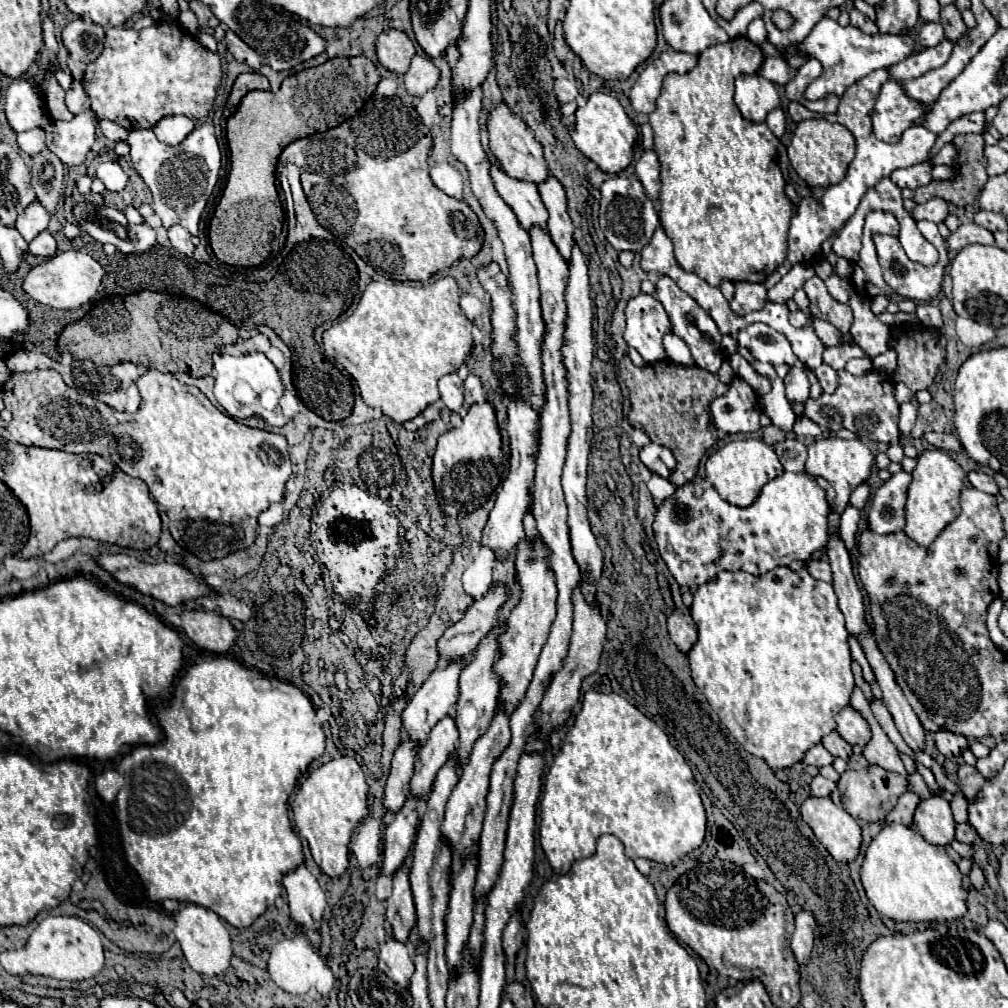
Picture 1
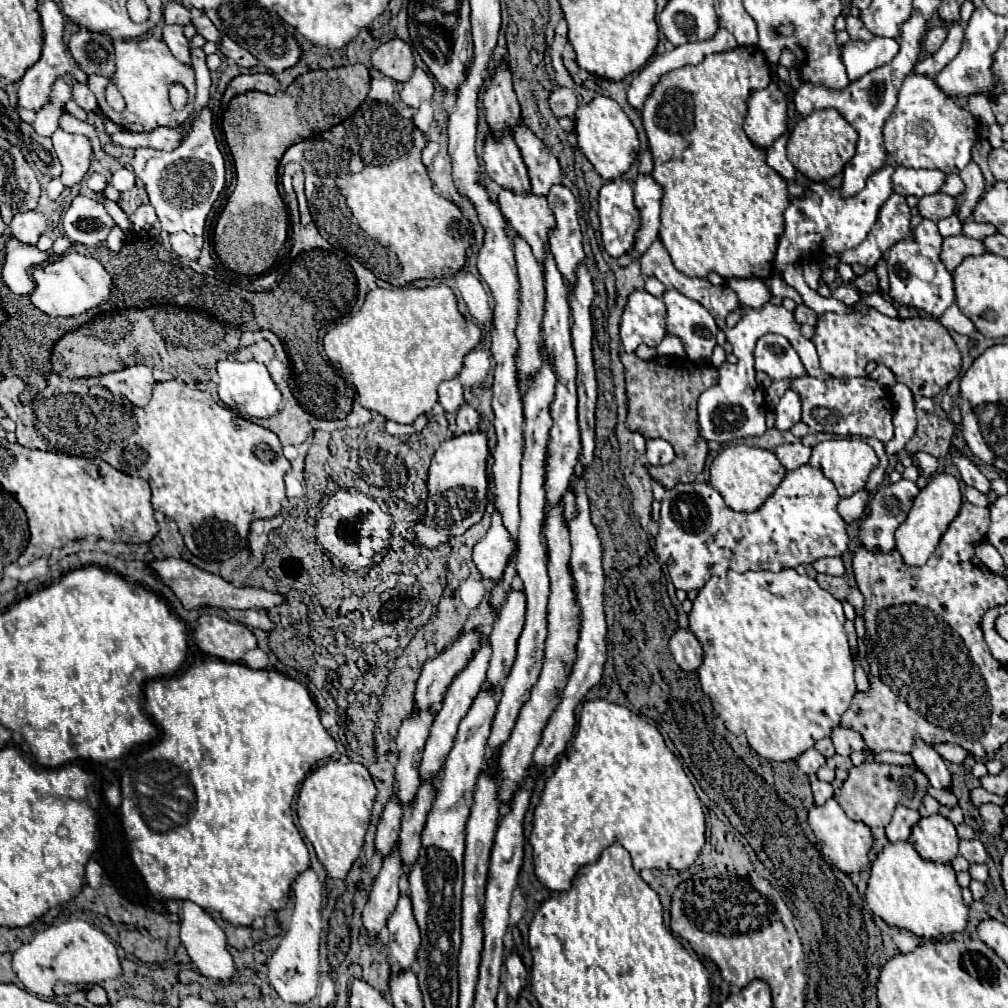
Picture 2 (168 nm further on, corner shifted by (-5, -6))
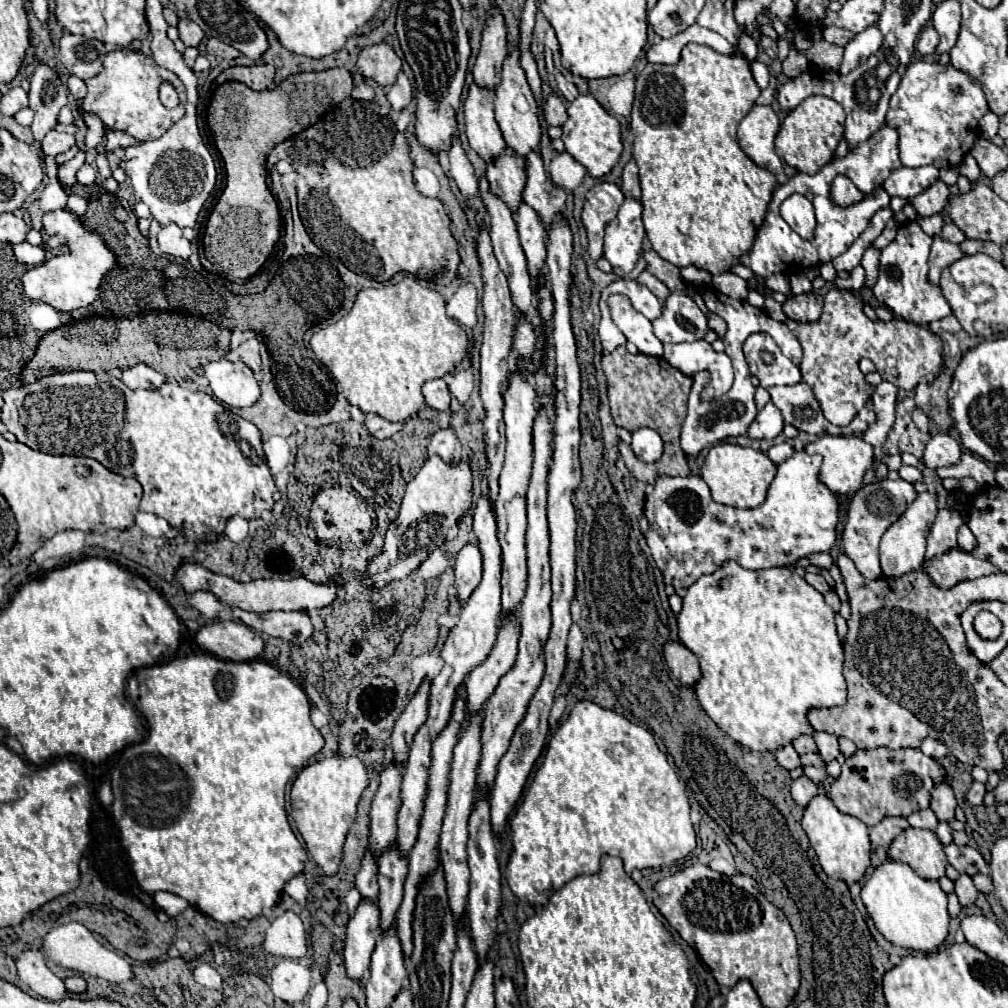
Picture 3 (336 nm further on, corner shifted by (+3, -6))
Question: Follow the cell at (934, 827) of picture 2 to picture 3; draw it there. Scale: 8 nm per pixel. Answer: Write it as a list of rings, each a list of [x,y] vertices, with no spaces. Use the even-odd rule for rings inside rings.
[[[909,828],[899,834],[889,850],[893,860],[909,864],[921,878],[939,880],[945,876],[947,858],[943,852],[943,844],[939,842],[933,830],[925,828]]]

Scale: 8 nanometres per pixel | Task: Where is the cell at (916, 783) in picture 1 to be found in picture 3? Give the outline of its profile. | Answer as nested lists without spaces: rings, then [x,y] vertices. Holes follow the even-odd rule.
[[[931,808],[917,810],[917,812],[913,812],[907,820],[909,820],[909,824],[915,826],[915,828],[929,828],[929,830],[935,830],[935,828],[937,828],[937,816],[933,814]]]

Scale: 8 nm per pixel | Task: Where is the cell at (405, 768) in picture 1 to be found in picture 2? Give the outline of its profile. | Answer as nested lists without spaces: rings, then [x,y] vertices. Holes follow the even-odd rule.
[[[387,802],[381,820],[377,824],[377,832],[375,832],[375,850],[385,858],[393,852],[393,846],[397,842],[397,834],[401,830],[401,806],[397,806],[397,802]]]

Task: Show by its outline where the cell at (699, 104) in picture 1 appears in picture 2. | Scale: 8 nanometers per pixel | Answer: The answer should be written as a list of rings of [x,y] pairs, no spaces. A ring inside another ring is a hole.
[[[739,46],[739,48],[727,50],[727,52],[709,54],[697,66],[683,66],[683,68],[663,74],[661,80],[653,86],[651,94],[645,100],[641,118],[643,118],[643,128],[649,136],[649,150],[651,150],[653,164],[655,164],[651,176],[663,190],[659,238],[661,238],[663,246],[667,248],[673,264],[683,274],[697,276],[697,278],[707,278],[709,272],[717,272],[723,278],[769,278],[773,274],[773,258],[775,258],[775,250],[777,250],[777,238],[781,236],[781,230],[783,230],[783,212],[789,206],[789,192],[787,192],[785,180],[765,162],[765,152],[761,148],[757,148],[743,132],[743,120],[747,114],[747,98],[751,96],[751,92],[763,90],[769,82],[771,82],[771,68],[767,64],[765,54],[761,54],[761,50],[757,46]]]

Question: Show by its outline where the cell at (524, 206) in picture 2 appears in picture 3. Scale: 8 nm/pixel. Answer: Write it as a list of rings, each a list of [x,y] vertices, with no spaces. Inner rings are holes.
[[[507,148],[493,164],[487,166],[487,180],[493,190],[509,210],[517,210],[517,202],[523,202],[521,190],[525,190],[525,164],[521,158],[515,158]]]

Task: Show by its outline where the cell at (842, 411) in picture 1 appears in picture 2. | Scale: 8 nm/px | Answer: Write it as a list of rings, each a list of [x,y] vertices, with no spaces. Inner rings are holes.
[[[833,376],[827,378],[795,378],[791,380],[791,390],[801,396],[801,420],[815,432],[837,434],[837,436],[875,436],[881,442],[893,438],[891,422],[891,404],[883,404],[881,398],[891,398],[891,392],[871,378],[849,378],[839,380]]]

